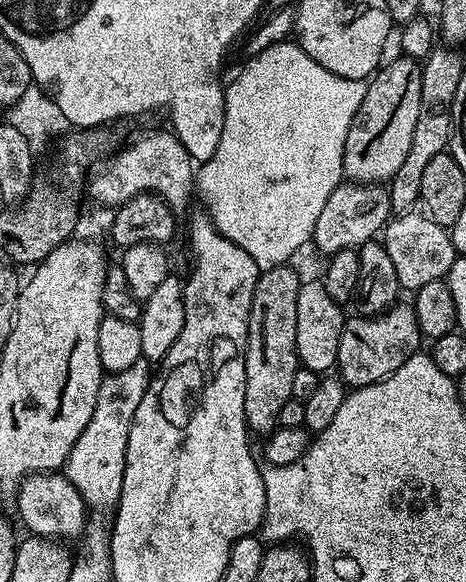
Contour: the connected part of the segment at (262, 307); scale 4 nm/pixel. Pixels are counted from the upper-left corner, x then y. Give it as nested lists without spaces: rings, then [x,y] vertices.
[[[285,264],[263,271],[260,279],[258,280],[258,284],[254,288],[254,300],[252,301],[250,316],[248,317],[248,343],[246,344],[246,404],[244,405],[248,428],[253,435],[260,434],[259,436],[267,436],[271,434],[273,430],[277,429],[278,412],[281,410],[282,404],[286,404],[286,400],[290,400],[292,398],[294,372],[301,369],[300,358],[296,355],[296,337],[298,336],[298,292],[300,291],[302,275],[300,275],[294,267],[295,265]]]

